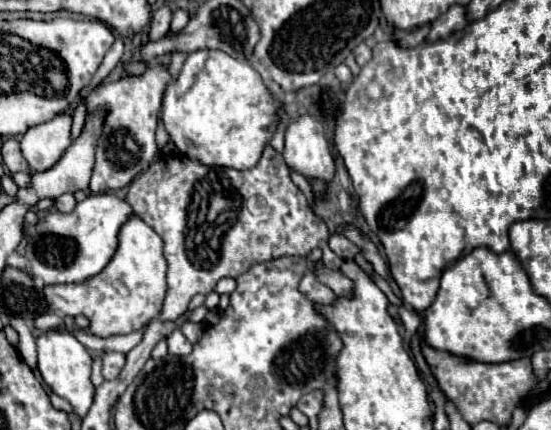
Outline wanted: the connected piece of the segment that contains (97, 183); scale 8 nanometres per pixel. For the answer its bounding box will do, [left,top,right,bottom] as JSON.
[88,66,170,194]

